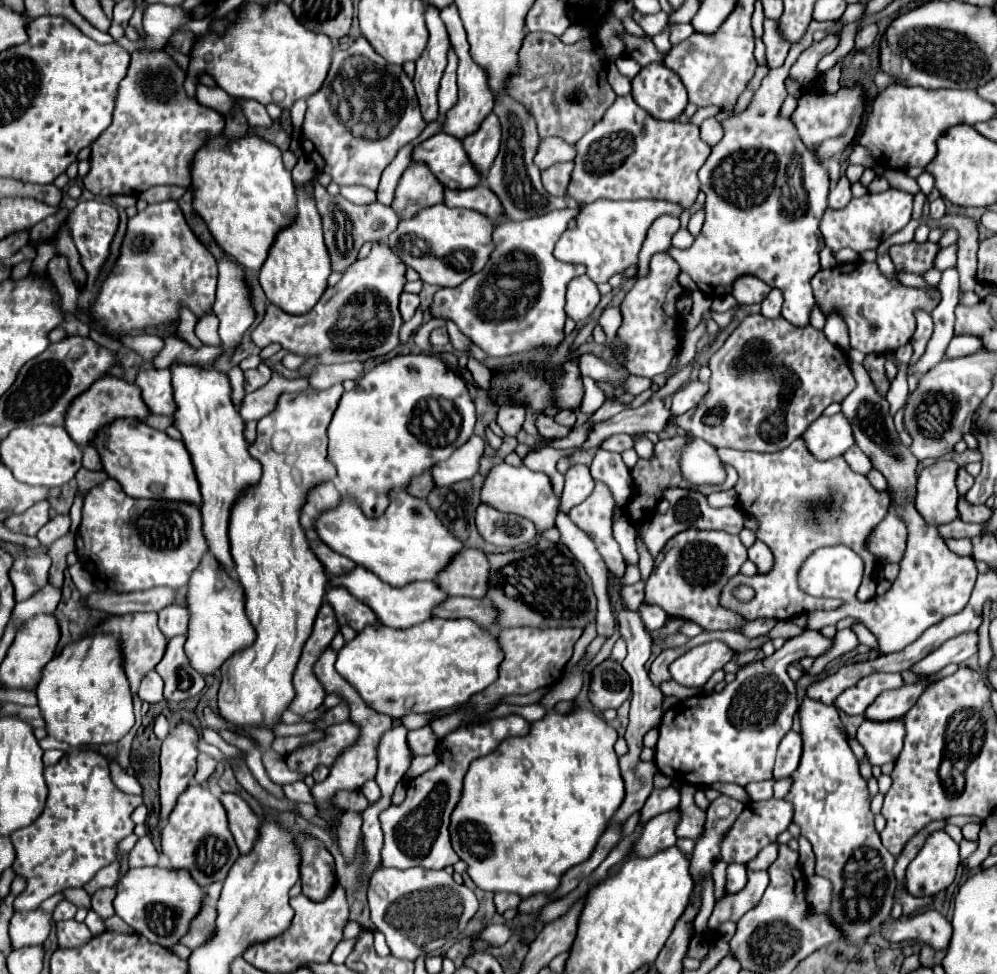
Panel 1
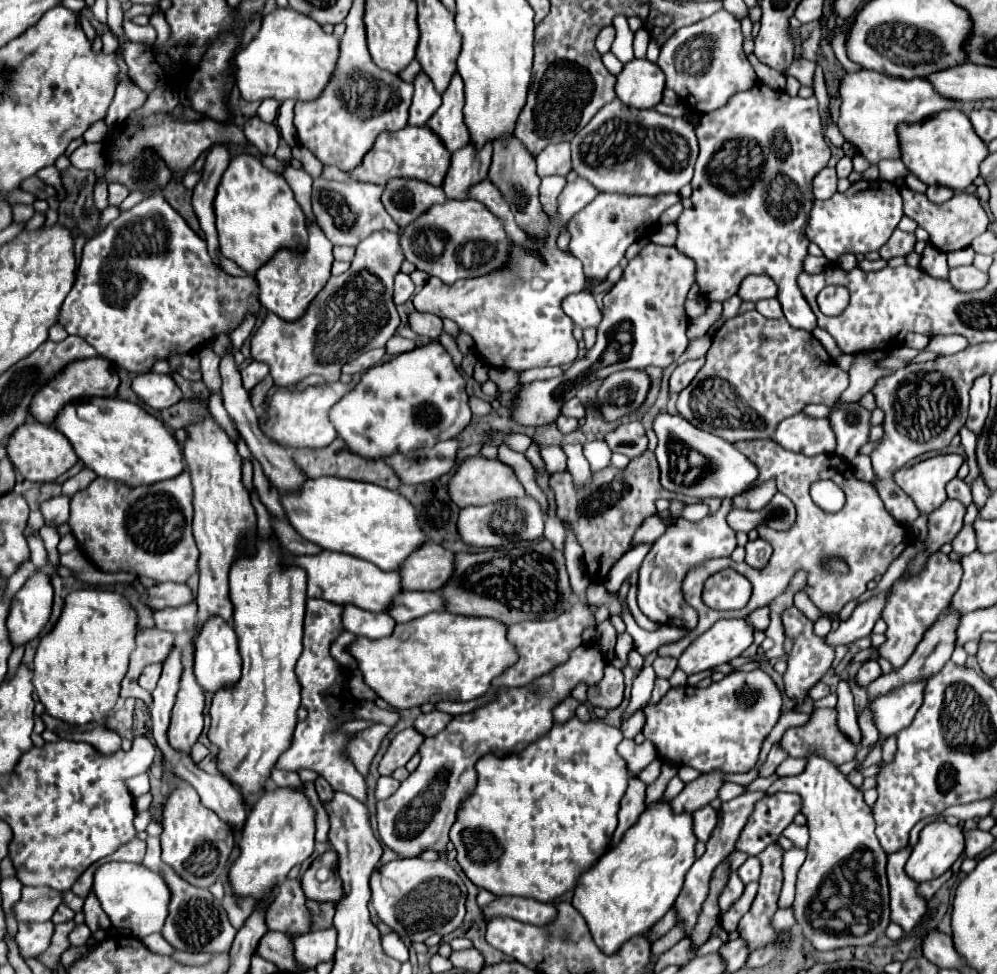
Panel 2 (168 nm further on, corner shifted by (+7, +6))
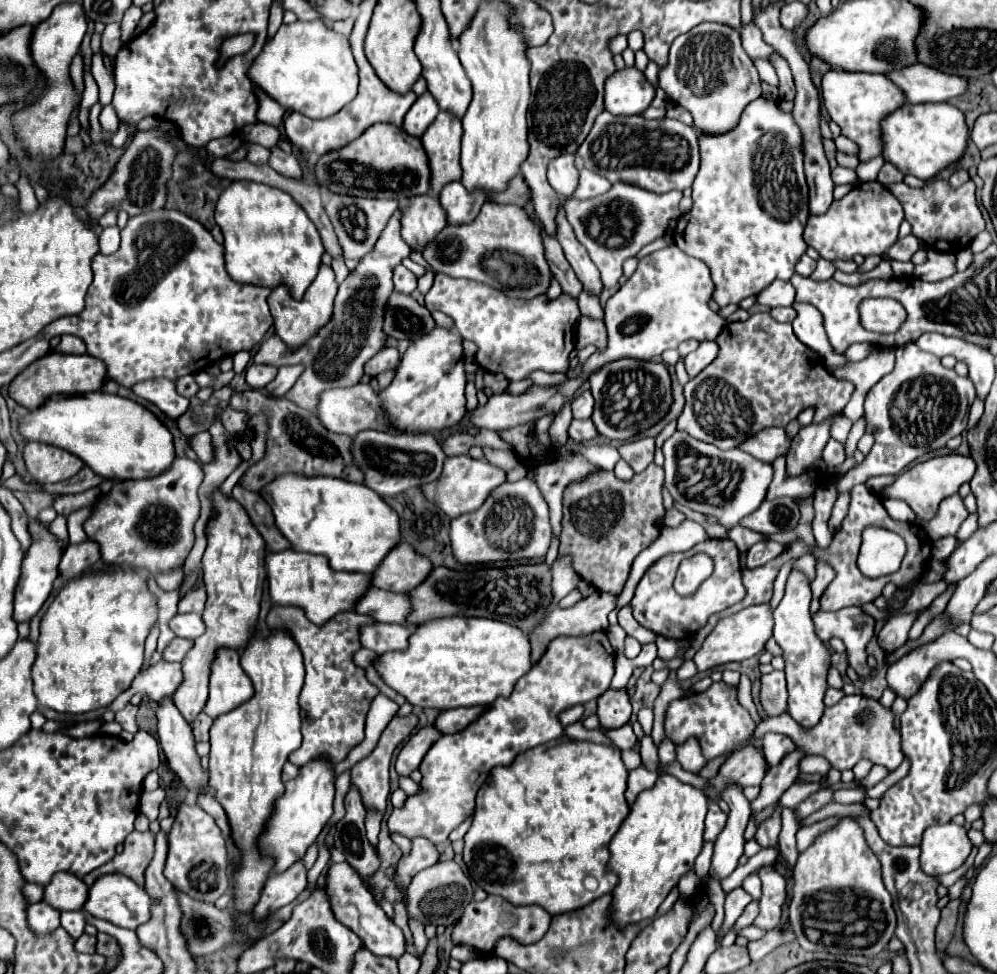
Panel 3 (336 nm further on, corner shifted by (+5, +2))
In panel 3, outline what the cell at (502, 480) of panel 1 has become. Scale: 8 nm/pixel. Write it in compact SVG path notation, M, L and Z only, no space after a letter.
M453 456L447 460L445 468L443 468L443 474L439 476L439 480L427 484L427 486L421 486L425 496L437 504L449 518L457 518L461 514L467 514L467 512L473 512L479 508L479 504L483 504L489 494L501 486L505 482L505 472L485 460L475 460L471 456Z

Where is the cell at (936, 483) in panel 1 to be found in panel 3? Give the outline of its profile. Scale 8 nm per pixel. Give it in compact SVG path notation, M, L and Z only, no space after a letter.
M959 454L939 456L939 458L931 458L931 460L927 460L927 462L915 464L913 468L905 470L903 474L899 474L899 476L895 478L893 484L885 486L885 488L881 490L881 494L883 494L885 498L905 500L905 502L911 506L911 510L915 512L917 524L925 526L925 524L937 514L941 500L945 500L947 496L955 494L963 482L969 482L969 480L971 480L973 474L975 474L975 462L973 462L969 456L959 456Z

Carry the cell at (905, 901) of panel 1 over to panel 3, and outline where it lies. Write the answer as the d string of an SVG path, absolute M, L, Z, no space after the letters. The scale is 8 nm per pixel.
M973 847L970 855L966 859L965 863L961 865L961 867L957 868L956 870L948 874L941 875L939 876L939 878L937 878L937 880L939 880L939 884L943 884L943 886L947 886L947 888L949 888L951 884L955 884L973 866L977 852L978 852L978 848Z

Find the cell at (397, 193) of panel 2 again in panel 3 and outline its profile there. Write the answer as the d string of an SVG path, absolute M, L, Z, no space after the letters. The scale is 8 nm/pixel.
M413 196L401 206L401 236L415 250L429 244L443 226L447 226L447 214L435 196Z

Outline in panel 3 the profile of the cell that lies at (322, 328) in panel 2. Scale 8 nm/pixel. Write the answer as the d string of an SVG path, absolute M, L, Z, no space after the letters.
M399 210L391 216L389 224L381 232L379 240L375 242L373 250L361 258L357 268L349 272L349 276L339 284L339 292L333 304L331 320L303 346L291 350L283 340L273 334L267 338L259 352L253 356L257 364L271 364L271 366L285 366L285 364L303 364L303 372L293 388L285 394L287 400L299 404L309 412L315 412L319 394L331 388L347 388L355 386L363 376L363 364L375 356L387 342L387 334L383 332L387 300L393 294L393 268L401 264L405 256L409 256L411 248L401 240L399 234Z

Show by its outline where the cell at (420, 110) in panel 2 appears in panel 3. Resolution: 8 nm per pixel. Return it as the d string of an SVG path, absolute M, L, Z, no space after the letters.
M425 92L415 100L415 104L405 114L403 130L421 138L437 114L439 114L439 106L437 106L435 98L431 96L431 92Z

